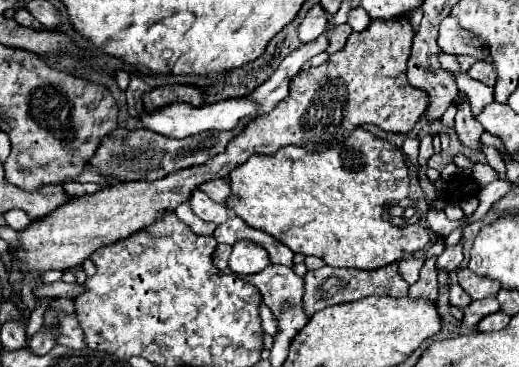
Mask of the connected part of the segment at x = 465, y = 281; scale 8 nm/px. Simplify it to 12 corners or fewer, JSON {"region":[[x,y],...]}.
{"region":[[458,270],[458,284],[472,300],[492,298],[500,290],[494,278]]}

